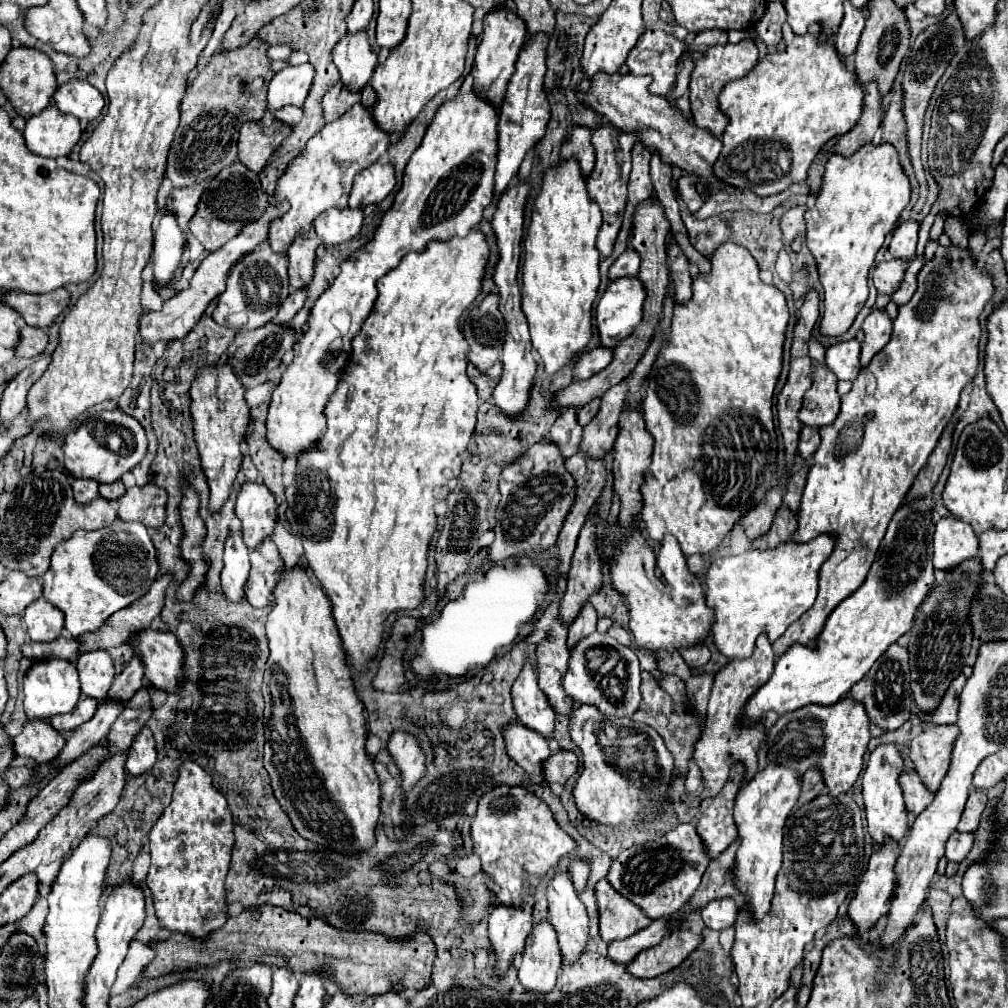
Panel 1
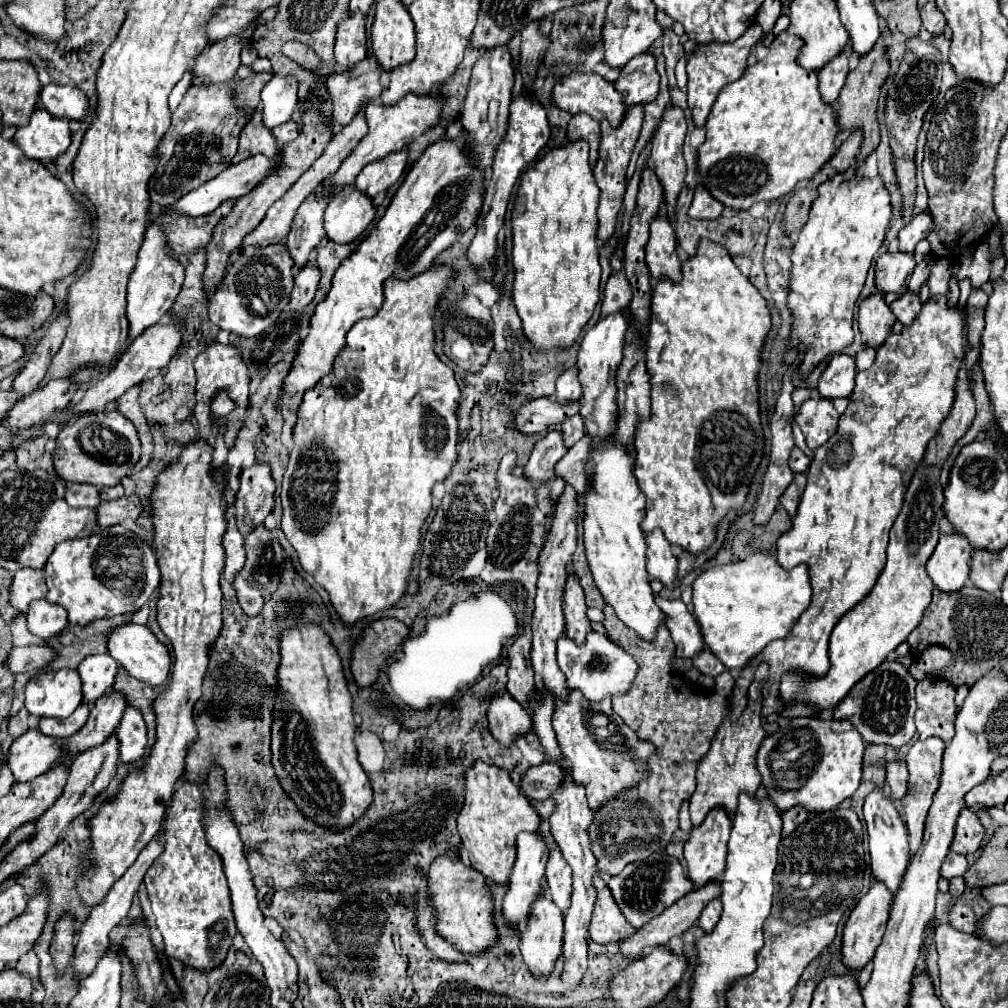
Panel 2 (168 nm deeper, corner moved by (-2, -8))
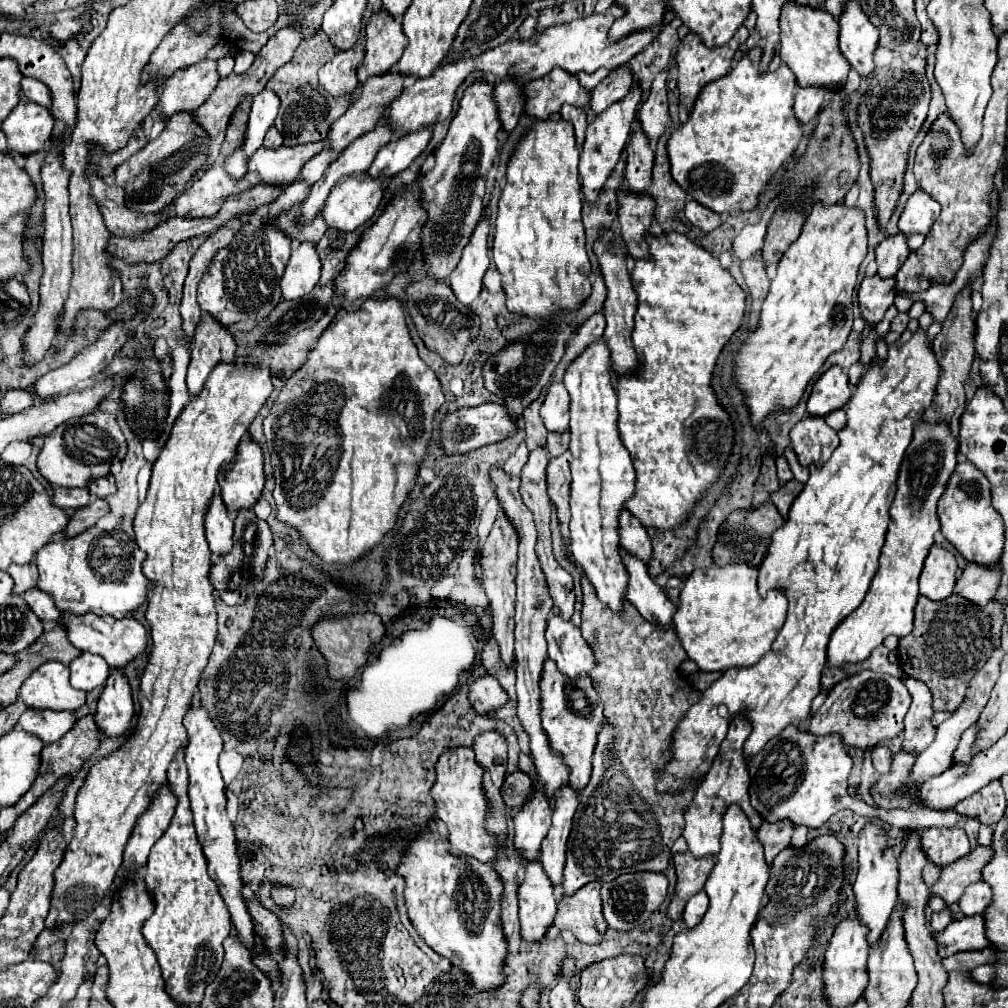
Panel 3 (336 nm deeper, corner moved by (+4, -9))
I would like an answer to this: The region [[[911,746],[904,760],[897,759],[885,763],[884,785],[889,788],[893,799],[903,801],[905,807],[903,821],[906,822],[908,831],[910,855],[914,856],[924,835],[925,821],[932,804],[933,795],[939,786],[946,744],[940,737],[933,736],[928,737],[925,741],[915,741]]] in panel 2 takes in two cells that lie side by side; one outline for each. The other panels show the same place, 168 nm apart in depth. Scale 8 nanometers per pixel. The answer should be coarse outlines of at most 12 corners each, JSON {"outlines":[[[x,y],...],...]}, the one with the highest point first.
{"outlines":[[[915,741],[904,759],[909,789],[903,821],[914,856],[939,786],[946,744]],[[905,760],[885,763],[884,785],[898,801],[907,798],[909,771]]]}

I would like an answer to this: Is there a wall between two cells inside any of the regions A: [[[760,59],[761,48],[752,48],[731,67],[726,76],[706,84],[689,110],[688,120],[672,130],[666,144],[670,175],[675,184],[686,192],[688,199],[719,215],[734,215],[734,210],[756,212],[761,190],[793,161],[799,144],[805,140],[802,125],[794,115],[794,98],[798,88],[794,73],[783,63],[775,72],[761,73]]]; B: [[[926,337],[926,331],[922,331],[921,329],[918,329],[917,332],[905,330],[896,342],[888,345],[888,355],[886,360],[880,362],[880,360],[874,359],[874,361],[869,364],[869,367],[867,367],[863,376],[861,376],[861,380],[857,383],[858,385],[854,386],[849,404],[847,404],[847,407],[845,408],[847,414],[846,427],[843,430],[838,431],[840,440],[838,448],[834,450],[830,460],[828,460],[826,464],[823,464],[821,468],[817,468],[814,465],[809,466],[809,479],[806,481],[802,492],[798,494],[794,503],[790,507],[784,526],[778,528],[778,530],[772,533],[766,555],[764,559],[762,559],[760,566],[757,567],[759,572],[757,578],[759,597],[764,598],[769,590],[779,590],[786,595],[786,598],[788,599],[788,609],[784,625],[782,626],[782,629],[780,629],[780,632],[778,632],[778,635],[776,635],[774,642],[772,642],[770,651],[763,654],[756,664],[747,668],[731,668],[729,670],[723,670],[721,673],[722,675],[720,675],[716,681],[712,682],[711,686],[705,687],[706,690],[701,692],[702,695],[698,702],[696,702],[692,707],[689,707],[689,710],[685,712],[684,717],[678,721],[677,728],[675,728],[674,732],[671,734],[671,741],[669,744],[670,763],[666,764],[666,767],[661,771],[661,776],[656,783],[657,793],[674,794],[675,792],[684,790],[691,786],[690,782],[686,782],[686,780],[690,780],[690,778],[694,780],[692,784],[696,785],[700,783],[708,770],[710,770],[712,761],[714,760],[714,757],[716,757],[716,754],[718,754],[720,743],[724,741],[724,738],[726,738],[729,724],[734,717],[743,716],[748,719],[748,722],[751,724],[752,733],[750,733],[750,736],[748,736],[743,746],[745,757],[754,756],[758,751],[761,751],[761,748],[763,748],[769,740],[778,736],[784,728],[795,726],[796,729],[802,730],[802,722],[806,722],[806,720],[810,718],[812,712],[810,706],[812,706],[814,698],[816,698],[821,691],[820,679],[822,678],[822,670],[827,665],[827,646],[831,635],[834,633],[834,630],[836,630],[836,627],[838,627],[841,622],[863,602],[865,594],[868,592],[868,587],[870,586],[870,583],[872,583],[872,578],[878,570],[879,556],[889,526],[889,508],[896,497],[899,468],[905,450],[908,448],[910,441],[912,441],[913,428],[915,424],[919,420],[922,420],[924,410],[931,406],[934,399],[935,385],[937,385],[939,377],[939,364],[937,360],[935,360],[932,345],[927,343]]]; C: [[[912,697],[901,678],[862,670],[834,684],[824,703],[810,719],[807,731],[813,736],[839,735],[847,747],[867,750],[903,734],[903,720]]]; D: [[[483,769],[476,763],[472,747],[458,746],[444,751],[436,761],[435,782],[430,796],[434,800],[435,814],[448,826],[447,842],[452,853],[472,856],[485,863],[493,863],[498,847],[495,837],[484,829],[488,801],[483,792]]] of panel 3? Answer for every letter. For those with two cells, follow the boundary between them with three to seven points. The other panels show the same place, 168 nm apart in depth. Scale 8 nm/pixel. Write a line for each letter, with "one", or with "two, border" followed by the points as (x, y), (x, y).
A: one
B: one
C: one
D: one

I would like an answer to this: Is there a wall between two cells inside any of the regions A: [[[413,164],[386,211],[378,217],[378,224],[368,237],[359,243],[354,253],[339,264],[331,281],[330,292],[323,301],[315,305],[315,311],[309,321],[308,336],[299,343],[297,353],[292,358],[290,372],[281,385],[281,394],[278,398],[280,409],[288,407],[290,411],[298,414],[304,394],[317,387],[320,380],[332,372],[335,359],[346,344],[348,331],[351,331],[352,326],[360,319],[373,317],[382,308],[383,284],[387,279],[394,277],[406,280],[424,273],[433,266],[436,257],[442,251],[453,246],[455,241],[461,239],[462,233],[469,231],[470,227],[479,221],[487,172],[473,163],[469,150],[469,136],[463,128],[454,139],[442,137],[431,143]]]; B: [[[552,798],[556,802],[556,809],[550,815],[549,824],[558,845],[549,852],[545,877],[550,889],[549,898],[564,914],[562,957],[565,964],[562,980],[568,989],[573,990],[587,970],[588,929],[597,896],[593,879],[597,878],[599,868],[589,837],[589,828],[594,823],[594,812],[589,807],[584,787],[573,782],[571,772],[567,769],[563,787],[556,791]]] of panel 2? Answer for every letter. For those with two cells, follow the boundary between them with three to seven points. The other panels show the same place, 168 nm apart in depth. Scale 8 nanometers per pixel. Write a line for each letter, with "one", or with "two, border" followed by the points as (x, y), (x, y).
A: one
B: two, border (557, 845), (561, 857), (571, 869), (572, 890), (570, 904), (565, 914)

